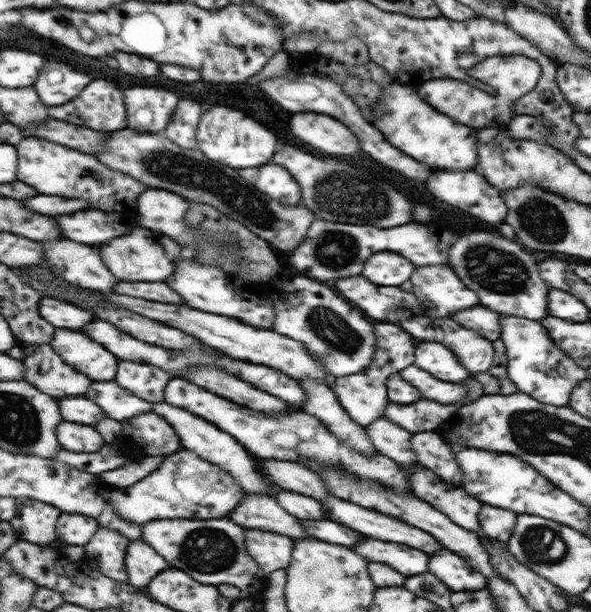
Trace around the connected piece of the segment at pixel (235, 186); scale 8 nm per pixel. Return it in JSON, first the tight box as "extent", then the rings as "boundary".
{"extent":[97,128,317,252],"boundary":[[[133,128],[115,131],[107,136],[107,150],[97,152],[97,157],[113,170],[133,175],[152,188],[171,190],[185,195],[191,201],[205,202],[217,206],[221,212],[229,214],[260,235],[276,251],[291,252],[305,242],[312,223],[317,219],[315,212],[300,204],[283,205],[277,199],[259,192],[253,183],[243,178],[235,168],[205,156],[201,148],[186,149],[173,142],[166,133],[141,132]]]}

